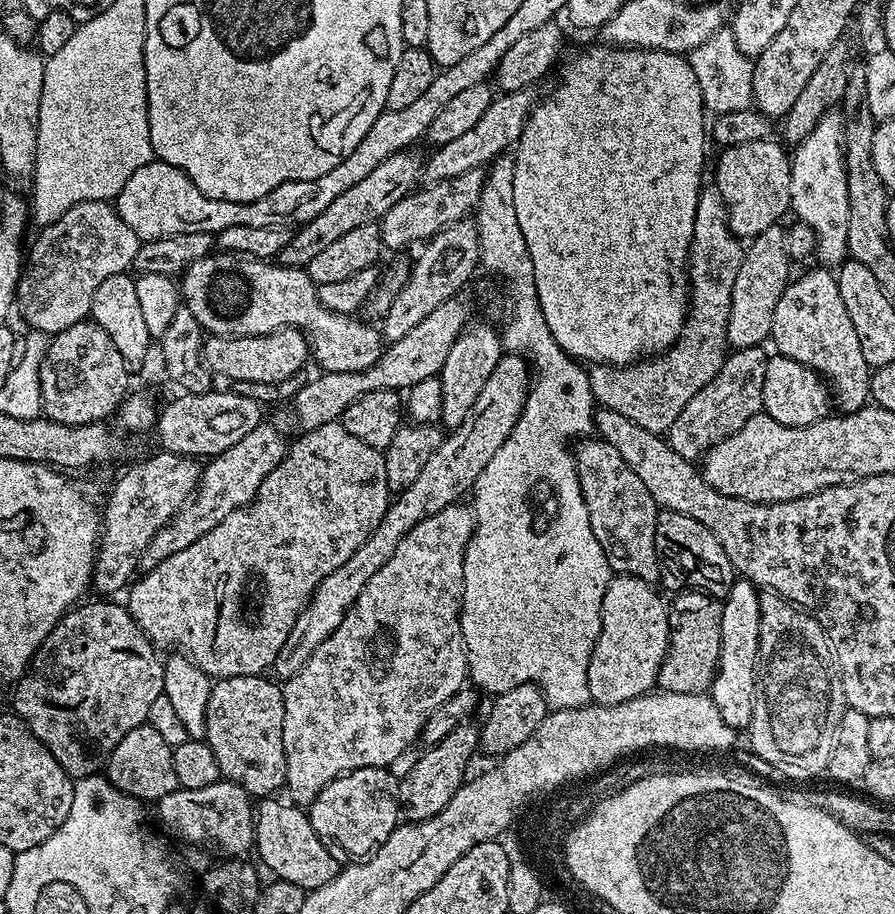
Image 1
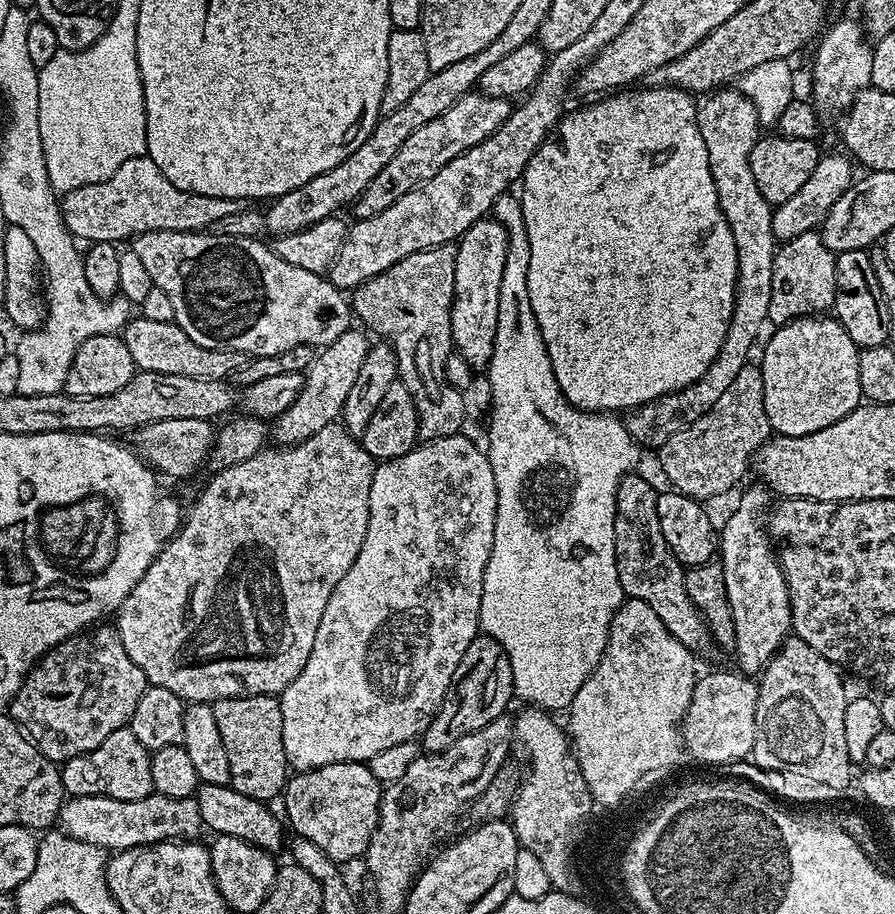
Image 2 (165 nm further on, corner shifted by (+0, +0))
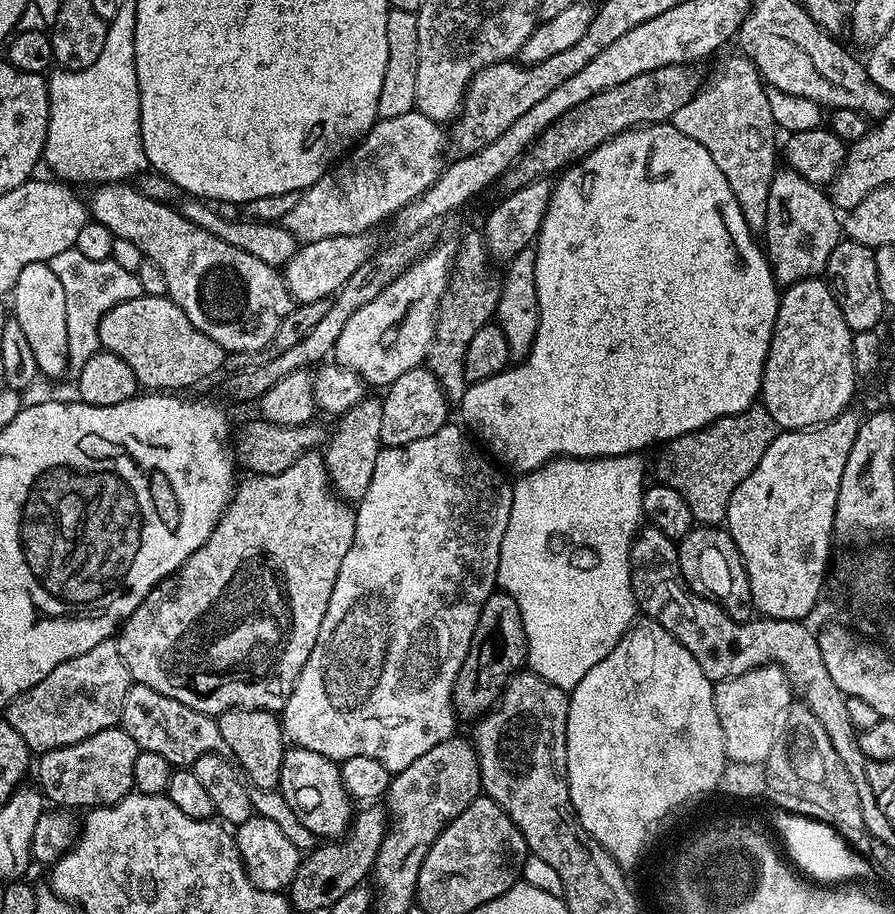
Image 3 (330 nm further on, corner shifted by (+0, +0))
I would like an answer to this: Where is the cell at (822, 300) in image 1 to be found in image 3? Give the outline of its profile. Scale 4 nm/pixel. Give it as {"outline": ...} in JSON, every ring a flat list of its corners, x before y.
{"outline":[[781,167,770,182,770,198,766,198,766,226,762,229,766,255,772,273,776,275,777,285,787,286,819,277,827,269,830,254,834,254,834,246,838,246,841,239,842,220,838,210,832,205,829,193,819,184,806,182,806,178,802,178,802,174,794,169]]}

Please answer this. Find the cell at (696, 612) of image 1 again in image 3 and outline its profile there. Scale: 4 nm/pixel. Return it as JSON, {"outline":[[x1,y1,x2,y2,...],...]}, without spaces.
{"outline":[[694,526,678,541,678,562,690,590,705,596,724,609,735,620,751,620,754,616,750,578,744,559,732,535,720,526]]}

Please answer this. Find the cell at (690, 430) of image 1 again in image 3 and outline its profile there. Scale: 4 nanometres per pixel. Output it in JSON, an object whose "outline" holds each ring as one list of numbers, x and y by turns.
{"outline":[[757,402,738,414,718,418,714,423,670,440,659,449,654,471,659,483,670,486,686,498,693,521,700,526,716,526,728,515,734,490,758,466,762,454,774,442,778,429,774,418]]}

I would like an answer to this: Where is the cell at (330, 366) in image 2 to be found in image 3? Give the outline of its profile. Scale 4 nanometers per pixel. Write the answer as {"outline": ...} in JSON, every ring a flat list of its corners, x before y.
{"outline":[[437,242,428,252,419,256,406,270,378,294,366,302,362,310,350,314,350,322,342,326,334,349,335,363,354,370,365,385,387,386,406,374,406,370,421,367,428,359,428,351,436,329,436,311,442,294,452,275,452,259,456,257,456,244]]}

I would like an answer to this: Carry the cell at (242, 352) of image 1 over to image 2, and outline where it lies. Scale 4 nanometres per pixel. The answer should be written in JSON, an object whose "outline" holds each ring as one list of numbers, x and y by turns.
{"outline":[[129,319,122,332,122,339,130,350,130,358,134,358,137,369,141,372,157,372,158,374,182,374,190,378,210,378,211,380,227,380,241,363,241,353,227,348,207,348,198,346,174,322,168,324,164,320]]}

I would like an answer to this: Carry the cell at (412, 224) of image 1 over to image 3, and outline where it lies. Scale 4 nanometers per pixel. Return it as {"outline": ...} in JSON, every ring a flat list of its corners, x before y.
{"outline":[[368,232,346,234,338,238,322,238,318,242,304,242,282,269,284,284,297,305,335,297,345,282,377,251,378,245]]}

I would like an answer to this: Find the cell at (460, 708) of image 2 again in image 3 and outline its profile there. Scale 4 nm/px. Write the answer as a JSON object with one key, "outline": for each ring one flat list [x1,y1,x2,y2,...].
{"outline":[[497,590,490,598,486,598,486,606,482,606,472,645,454,682,452,705,456,707,457,717,461,721,472,722,495,708,504,687,525,667,527,659,528,643,522,622,522,610,518,610,518,602,514,602,510,594]]}

